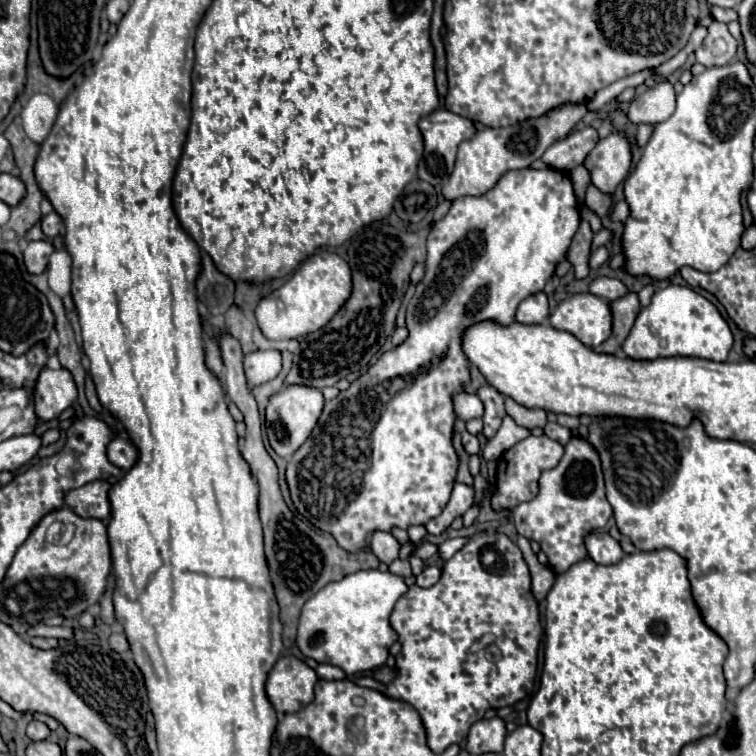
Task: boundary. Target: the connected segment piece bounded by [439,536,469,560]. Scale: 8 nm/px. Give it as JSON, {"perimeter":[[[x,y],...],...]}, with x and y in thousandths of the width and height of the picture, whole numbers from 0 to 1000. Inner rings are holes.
{"perimeter":[[[599,712],[599,714],[589,714],[589,717],[583,717],[581,720],[581,733],[589,738],[589,741],[594,741],[602,730],[607,730],[615,720],[618,720],[618,714],[620,712]]]}

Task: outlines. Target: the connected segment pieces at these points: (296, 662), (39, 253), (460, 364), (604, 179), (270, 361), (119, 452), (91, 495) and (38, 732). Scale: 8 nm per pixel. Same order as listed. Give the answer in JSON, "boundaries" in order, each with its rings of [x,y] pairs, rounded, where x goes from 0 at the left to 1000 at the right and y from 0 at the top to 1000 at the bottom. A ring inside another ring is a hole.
{"boundaries":[[[[377,868],[356,889],[351,915],[364,942],[382,944],[396,942],[414,926],[417,902],[419,892],[414,884],[390,868]]],[[[52,317],[52,320],[38,320],[30,331],[30,347],[38,362],[54,362],[62,354],[62,344],[70,333],[70,323]]],[[[708,222],[676,225],[644,257],[634,262],[612,259],[597,270],[591,286],[567,307],[562,365],[538,405],[538,450],[507,466],[456,519],[430,532],[419,566],[380,614],[377,630],[385,664],[398,683],[425,704],[435,704],[459,730],[478,730],[488,725],[488,706],[499,701],[517,704],[520,698],[562,696],[583,680],[604,632],[604,601],[597,585],[604,553],[599,524],[623,505],[610,444],[620,429],[636,423],[679,429],[684,402],[694,392],[716,386],[734,362],[737,347],[747,344],[766,294],[769,286],[753,230],[729,222],[716,228]],[[522,497],[541,497],[541,503],[517,508]]],[[[806,177],[774,206],[771,220],[779,225],[782,243],[787,243],[792,254],[813,254],[816,243],[827,238],[835,222],[832,188],[824,177]]],[[[340,463],[327,468],[321,481],[329,513],[337,513],[361,503],[372,492],[372,468],[366,463]]],[[[152,579],[142,590],[142,603],[144,603],[144,611],[149,611],[152,616],[157,616],[163,622],[171,622],[181,611],[181,590],[173,582]]],[[[120,638],[86,653],[86,667],[107,685],[144,685],[144,638]]],[[[41,952],[38,960],[36,960],[36,974],[49,981],[49,979],[62,979],[67,974],[67,966],[62,958],[57,955],[49,955],[49,952]]]]}

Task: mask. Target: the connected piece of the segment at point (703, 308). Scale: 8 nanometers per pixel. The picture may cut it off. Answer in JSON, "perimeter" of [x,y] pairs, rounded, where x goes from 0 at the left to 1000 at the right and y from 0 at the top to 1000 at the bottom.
{"perimeter":[[[885,376],[869,384],[856,407],[848,407],[824,463],[840,476],[866,476],[877,471],[919,471],[946,479],[959,479],[970,455],[970,442],[951,410],[927,389],[909,378]]]}

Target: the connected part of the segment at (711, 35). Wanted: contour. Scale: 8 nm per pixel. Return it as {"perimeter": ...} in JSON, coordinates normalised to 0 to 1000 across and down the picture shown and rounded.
{"perimeter":[[[940,29],[935,37],[935,50],[919,66],[919,77],[930,87],[959,87],[970,79],[975,69],[975,53],[964,45],[962,34],[954,29]]]}

